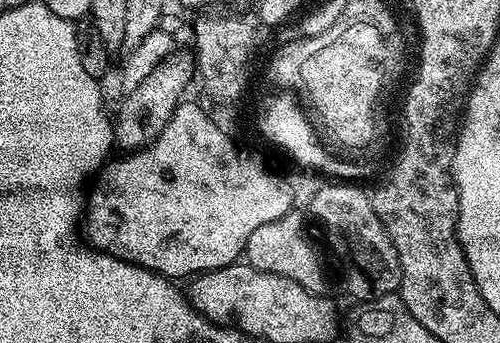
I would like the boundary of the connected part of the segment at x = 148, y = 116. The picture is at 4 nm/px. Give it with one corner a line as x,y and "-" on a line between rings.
176,51
174,55
157,65
153,70
153,74
149,74
149,78
145,78
145,82
138,84
136,88
130,89
126,93
127,97
123,100
123,105
119,108
119,114
115,116
113,127
115,129
115,141
118,147
123,147
124,151
138,151
146,147
159,136
164,126
168,124
169,118
172,117
173,110
184,99
183,91
187,88
187,83
190,82
191,76
196,75
197,65
190,51

